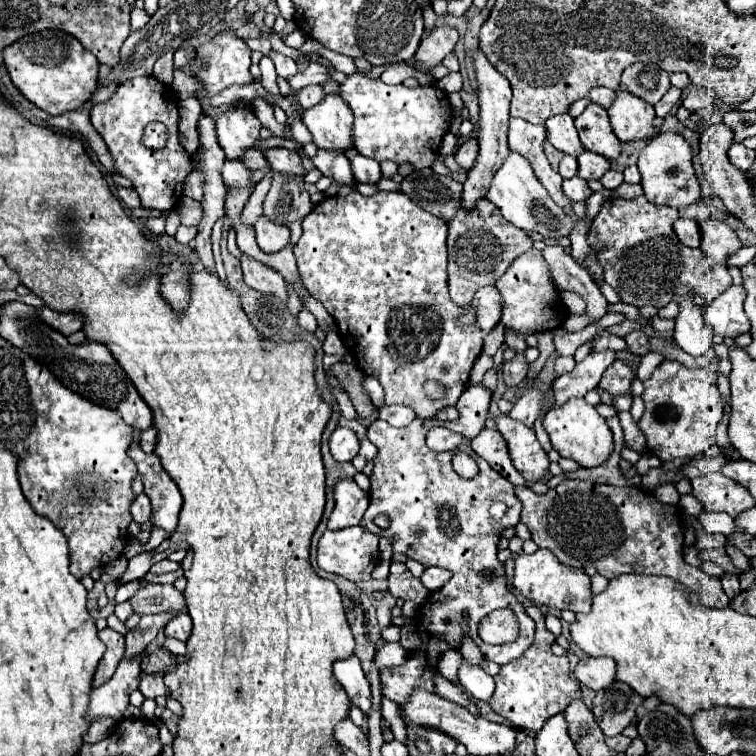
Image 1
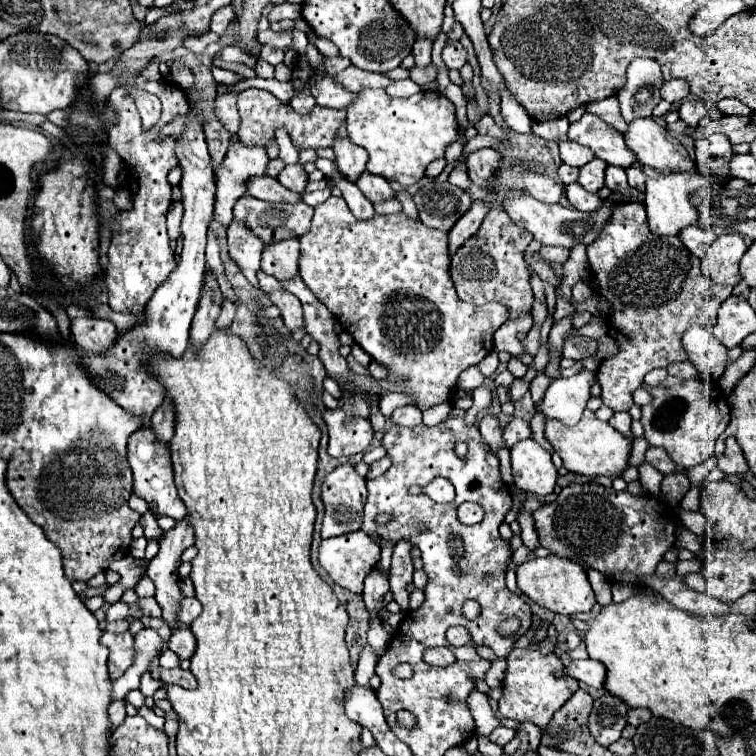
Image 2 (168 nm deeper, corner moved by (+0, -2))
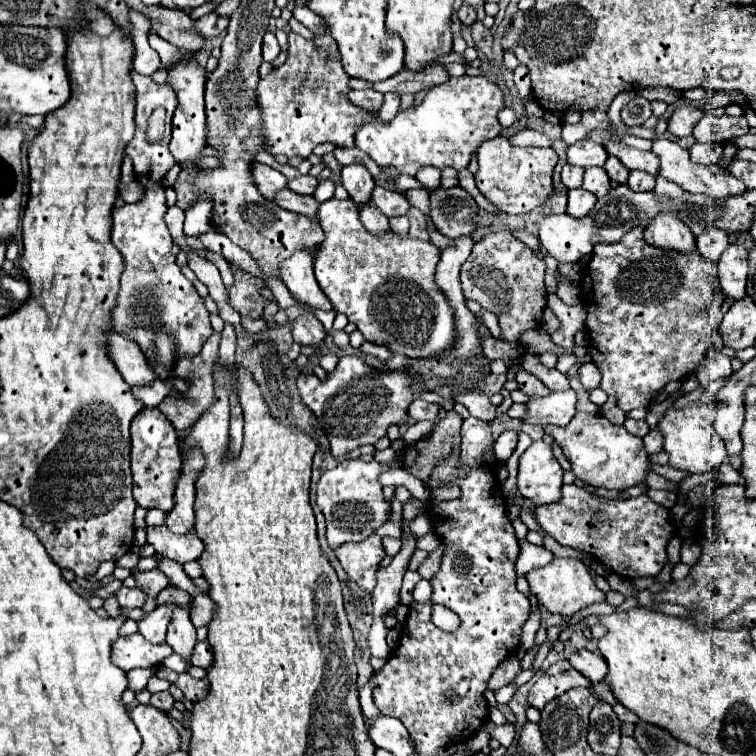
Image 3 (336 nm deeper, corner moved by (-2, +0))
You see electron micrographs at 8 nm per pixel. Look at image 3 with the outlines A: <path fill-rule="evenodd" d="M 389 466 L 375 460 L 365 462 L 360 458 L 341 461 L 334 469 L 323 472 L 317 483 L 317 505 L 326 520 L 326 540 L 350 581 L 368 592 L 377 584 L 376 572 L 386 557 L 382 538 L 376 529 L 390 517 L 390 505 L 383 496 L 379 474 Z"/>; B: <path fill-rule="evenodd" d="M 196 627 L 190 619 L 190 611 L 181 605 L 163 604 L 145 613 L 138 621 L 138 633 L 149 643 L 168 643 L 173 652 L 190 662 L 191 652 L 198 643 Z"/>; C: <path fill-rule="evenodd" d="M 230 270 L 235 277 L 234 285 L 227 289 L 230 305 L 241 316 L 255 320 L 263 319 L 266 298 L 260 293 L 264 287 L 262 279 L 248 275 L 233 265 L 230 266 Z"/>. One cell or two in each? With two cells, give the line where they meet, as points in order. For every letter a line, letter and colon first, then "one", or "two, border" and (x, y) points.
A: two, border (374, 533), (361, 540), (343, 542), (333, 549)
B: two, border (174, 605), (165, 633), (166, 641)
C: one

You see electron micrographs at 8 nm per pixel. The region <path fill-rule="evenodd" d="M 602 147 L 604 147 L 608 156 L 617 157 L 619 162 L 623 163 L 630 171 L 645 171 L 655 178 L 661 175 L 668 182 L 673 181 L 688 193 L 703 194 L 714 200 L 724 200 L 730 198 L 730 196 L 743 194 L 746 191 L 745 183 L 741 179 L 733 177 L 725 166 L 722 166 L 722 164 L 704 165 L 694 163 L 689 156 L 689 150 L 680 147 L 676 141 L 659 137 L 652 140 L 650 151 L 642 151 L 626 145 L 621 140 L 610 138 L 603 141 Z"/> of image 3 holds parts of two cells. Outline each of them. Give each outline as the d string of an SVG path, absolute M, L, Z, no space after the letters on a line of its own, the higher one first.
M656 138L652 140L652 154L659 159L659 175L668 182L676 183L681 186L685 192L694 194L703 194L714 200L724 200L730 196L743 194L746 191L746 186L741 179L737 179L729 173L722 164L717 165L704 165L694 163L689 156L689 150L683 149L676 141L669 139Z
M605 139L603 146L608 156L617 157L630 171L645 171L655 178L659 175L659 159L650 151L634 149L621 140Z

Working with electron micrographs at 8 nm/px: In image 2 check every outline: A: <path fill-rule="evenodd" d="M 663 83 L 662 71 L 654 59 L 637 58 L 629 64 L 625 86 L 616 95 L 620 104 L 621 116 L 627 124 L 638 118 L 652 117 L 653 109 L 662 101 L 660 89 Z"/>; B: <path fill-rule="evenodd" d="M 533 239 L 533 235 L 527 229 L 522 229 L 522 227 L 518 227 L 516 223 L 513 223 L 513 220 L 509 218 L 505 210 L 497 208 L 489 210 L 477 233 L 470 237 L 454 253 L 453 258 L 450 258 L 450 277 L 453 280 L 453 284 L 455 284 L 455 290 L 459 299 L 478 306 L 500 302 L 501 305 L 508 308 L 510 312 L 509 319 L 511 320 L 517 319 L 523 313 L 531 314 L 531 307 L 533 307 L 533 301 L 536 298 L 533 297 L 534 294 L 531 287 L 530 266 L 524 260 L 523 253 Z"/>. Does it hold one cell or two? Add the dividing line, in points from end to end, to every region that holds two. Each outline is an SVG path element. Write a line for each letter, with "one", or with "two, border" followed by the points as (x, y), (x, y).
A: one
B: one

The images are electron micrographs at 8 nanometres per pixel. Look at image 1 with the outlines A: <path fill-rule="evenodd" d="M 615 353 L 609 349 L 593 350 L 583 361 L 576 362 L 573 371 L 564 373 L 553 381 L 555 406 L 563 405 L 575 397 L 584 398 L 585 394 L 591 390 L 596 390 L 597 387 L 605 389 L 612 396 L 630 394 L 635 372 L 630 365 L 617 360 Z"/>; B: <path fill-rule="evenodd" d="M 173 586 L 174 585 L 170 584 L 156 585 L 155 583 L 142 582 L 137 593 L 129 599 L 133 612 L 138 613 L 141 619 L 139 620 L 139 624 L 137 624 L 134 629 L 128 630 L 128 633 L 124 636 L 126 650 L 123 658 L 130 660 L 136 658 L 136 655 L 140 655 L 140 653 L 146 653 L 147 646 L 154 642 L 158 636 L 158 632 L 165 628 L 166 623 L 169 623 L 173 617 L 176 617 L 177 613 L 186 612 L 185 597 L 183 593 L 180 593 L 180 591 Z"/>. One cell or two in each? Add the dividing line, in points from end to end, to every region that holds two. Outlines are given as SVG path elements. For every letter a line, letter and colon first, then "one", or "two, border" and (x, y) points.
A: two, border (616, 359), (602, 374), (598, 381), (598, 386)
B: two, border (176, 613), (170, 609), (146, 613), (141, 616)

